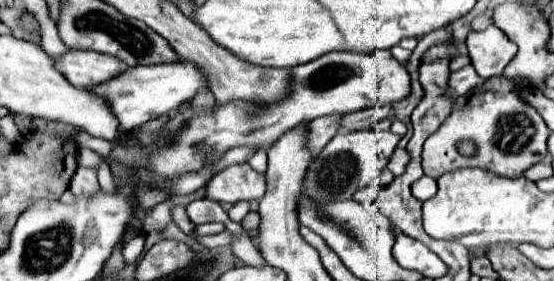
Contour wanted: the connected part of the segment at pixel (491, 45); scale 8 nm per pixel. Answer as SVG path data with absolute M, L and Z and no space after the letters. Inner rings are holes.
M494 25L480 33L472 31L466 39L466 47L476 73L484 79L500 75L516 53L516 45Z

